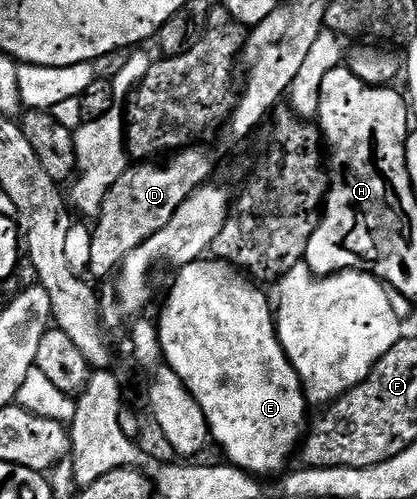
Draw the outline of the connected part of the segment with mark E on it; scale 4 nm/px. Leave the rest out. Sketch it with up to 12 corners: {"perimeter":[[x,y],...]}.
{"perimeter":[[183,265],[163,363],[227,463],[283,473],[310,424],[273,305]]}

